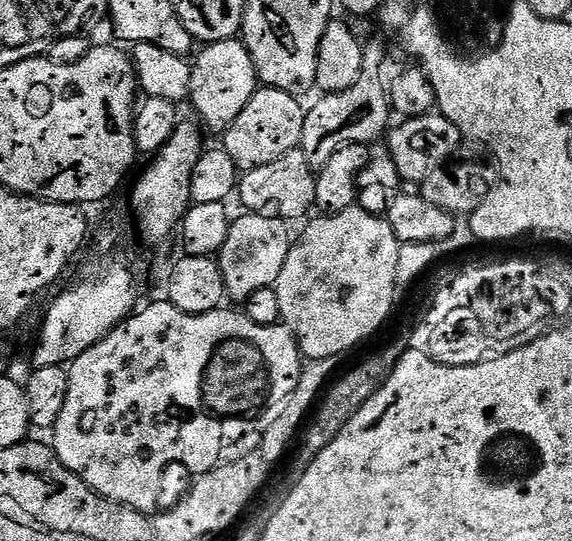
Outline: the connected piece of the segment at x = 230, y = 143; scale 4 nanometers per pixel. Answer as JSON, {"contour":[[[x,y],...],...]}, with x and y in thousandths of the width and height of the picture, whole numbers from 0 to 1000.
{"contour":[[[458,159],[425,194],[425,209],[390,246],[390,270],[404,283],[404,298],[423,318],[446,312],[453,305],[474,305],[495,283],[524,274],[530,253],[530,224],[535,200],[526,198],[528,185],[517,176],[503,176],[479,161]]]}

